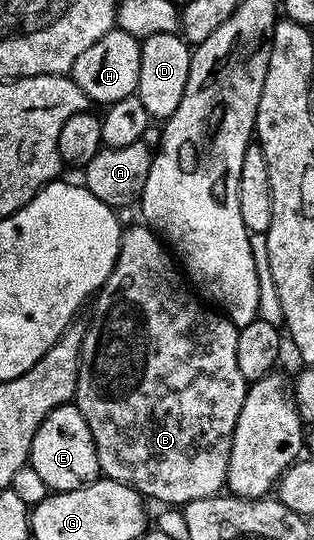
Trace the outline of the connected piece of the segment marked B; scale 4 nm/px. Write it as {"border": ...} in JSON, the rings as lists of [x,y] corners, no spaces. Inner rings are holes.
{"border":[[[144,223],[133,225],[130,229],[128,226],[122,232],[115,267],[109,278],[105,280],[104,287],[96,294],[92,305],[93,322],[91,320],[88,322],[85,342],[81,348],[81,366],[77,376],[75,404],[77,410],[83,415],[83,419],[87,419],[87,427],[91,427],[91,435],[95,439],[95,451],[101,468],[100,476],[129,485],[150,502],[162,501],[160,504],[165,507],[184,507],[195,499],[218,496],[226,488],[227,463],[231,459],[233,432],[235,423],[239,423],[239,411],[243,411],[243,399],[247,388],[243,371],[239,371],[238,326],[233,325],[224,313],[210,307],[194,292],[190,282],[183,276],[172,252]]]}

